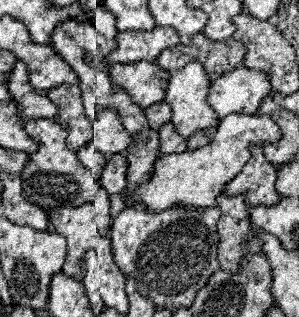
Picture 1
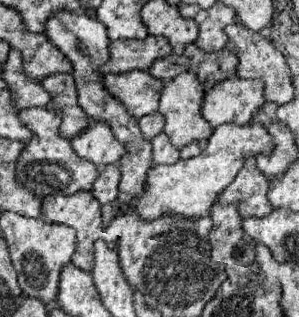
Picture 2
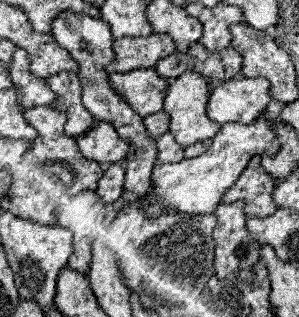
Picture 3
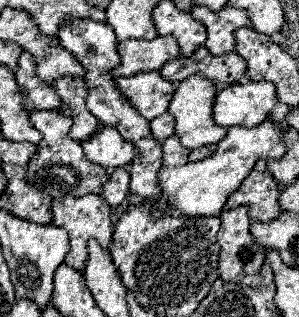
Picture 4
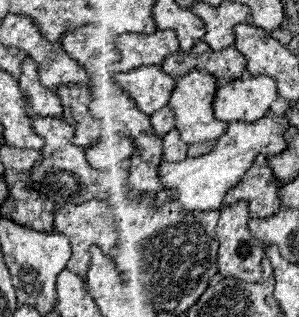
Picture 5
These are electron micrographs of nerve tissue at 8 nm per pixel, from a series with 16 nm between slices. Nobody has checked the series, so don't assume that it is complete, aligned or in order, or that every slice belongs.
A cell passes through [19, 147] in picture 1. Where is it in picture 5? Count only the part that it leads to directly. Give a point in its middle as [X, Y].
[7, 102]

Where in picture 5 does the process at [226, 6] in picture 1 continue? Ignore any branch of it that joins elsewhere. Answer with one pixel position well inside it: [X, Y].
[221, 20]

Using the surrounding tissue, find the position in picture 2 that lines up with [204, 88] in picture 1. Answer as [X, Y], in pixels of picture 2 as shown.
[195, 98]

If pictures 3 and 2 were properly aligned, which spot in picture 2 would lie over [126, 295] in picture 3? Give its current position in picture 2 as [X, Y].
[130, 293]

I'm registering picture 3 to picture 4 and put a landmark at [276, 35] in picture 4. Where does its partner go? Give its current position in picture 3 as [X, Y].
[272, 32]

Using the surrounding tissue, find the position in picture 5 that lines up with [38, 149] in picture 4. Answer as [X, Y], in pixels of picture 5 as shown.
[39, 155]

